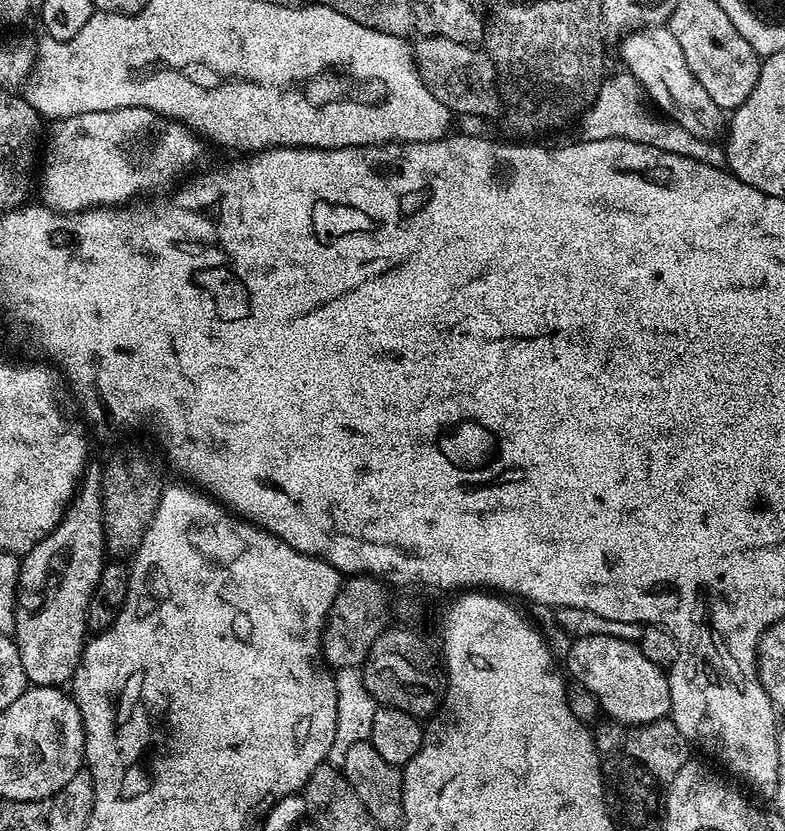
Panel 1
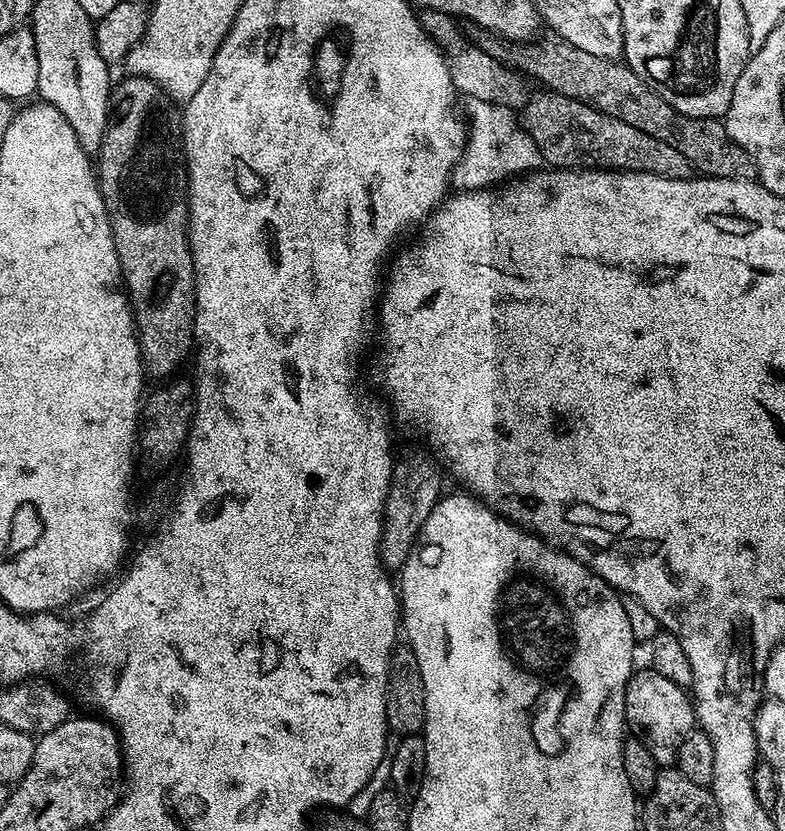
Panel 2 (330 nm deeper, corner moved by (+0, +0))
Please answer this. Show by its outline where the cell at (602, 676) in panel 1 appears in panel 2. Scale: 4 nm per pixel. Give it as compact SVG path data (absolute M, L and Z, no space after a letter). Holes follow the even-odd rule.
M651 670L633 671L632 677L628 679L624 695L624 719L640 731L649 754L660 766L676 764L676 751L697 727L696 709L689 693L670 682L670 678L662 678L662 674Z

